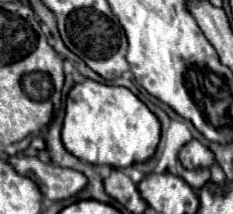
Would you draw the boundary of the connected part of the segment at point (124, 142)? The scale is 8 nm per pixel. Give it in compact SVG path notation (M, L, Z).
M87 79L77 83L67 95L61 137L65 149L77 159L119 169L145 163L153 157L161 137L161 121L129 89Z

